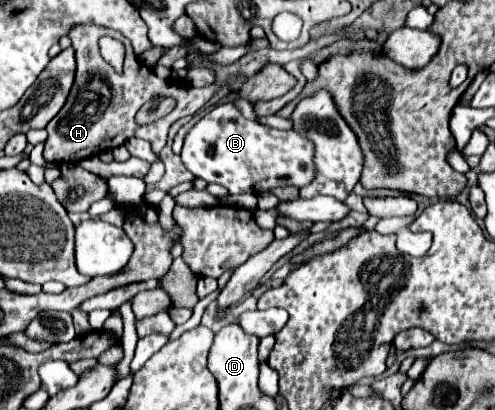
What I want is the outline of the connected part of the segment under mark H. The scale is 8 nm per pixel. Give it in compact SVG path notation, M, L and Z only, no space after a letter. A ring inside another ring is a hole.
M77 25L69 31L69 37L73 41L73 47L77 51L77 77L73 83L73 89L69 93L69 99L61 113L47 125L49 137L45 141L45 153L43 157L47 161L55 163L69 163L69 161L81 161L93 155L99 155L101 151L109 151L115 147L121 147L127 139L131 137L141 137L147 139L153 145L153 151L159 153L167 141L167 131L169 127L185 117L185 115L195 115L203 105L211 103L215 93L219 91L217 85L207 85L203 89L195 89L191 85L183 85L177 81L167 81L159 79L153 69L143 65L137 55L131 49L129 41L121 41L125 45L125 61L123 61L123 73L115 73L115 69L101 57L99 53L99 37L101 35L111 35L121 41L121 33L97 27L97 25ZM95 79L101 79L103 85L107 85L105 95L99 91L99 85ZM155 95L165 95L173 97L177 101L175 109L165 115L165 121L155 121L149 125L137 125L135 115L141 109L143 103L147 103Z

